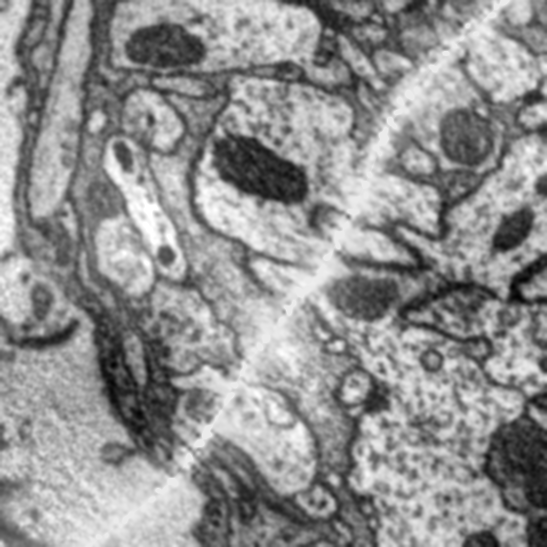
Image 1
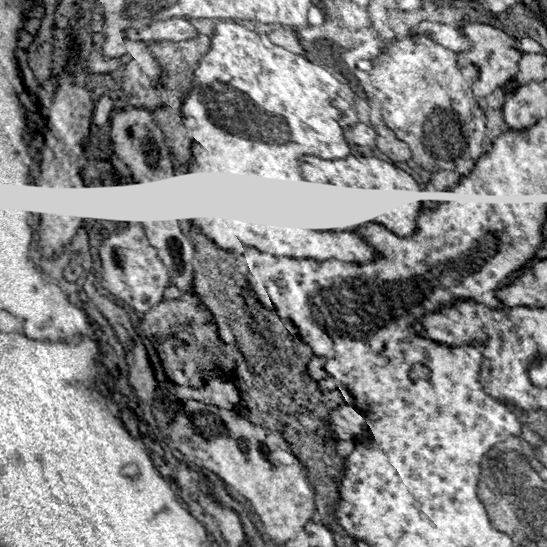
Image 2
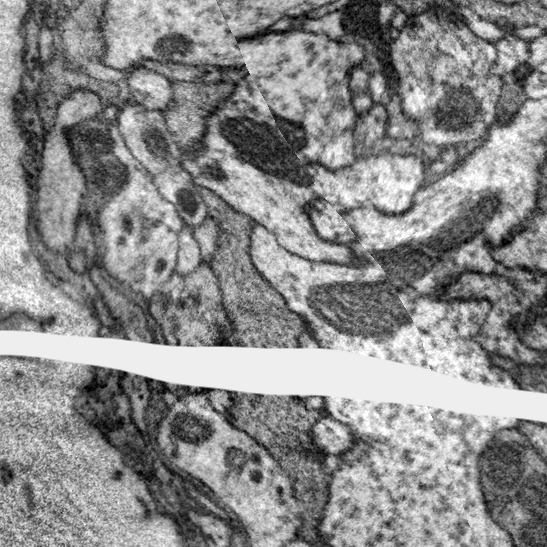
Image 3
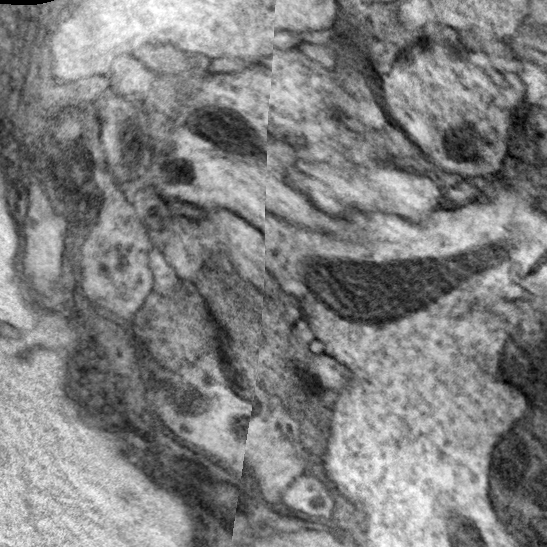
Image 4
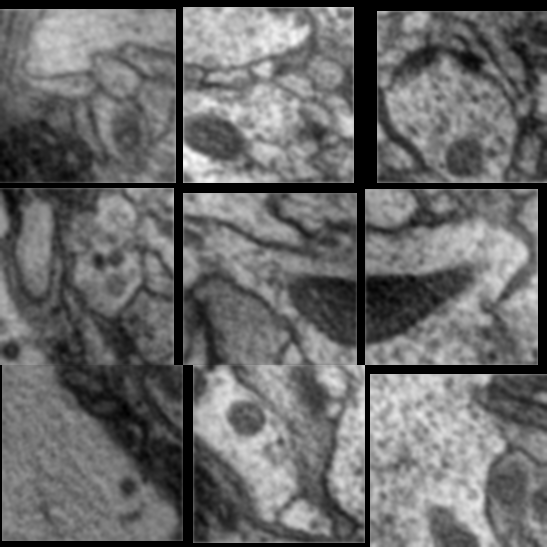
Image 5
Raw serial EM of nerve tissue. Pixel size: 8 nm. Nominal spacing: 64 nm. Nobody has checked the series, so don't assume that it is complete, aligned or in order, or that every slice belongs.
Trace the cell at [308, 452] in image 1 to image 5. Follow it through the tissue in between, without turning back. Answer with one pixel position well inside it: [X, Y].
[200, 387]

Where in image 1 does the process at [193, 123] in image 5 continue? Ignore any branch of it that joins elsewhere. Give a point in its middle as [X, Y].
[279, 149]

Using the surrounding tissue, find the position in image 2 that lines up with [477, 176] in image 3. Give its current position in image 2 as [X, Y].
[470, 217]

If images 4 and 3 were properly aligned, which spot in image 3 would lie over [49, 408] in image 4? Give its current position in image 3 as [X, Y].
[56, 426]

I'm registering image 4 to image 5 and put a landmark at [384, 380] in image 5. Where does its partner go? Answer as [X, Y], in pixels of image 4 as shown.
[384, 355]

